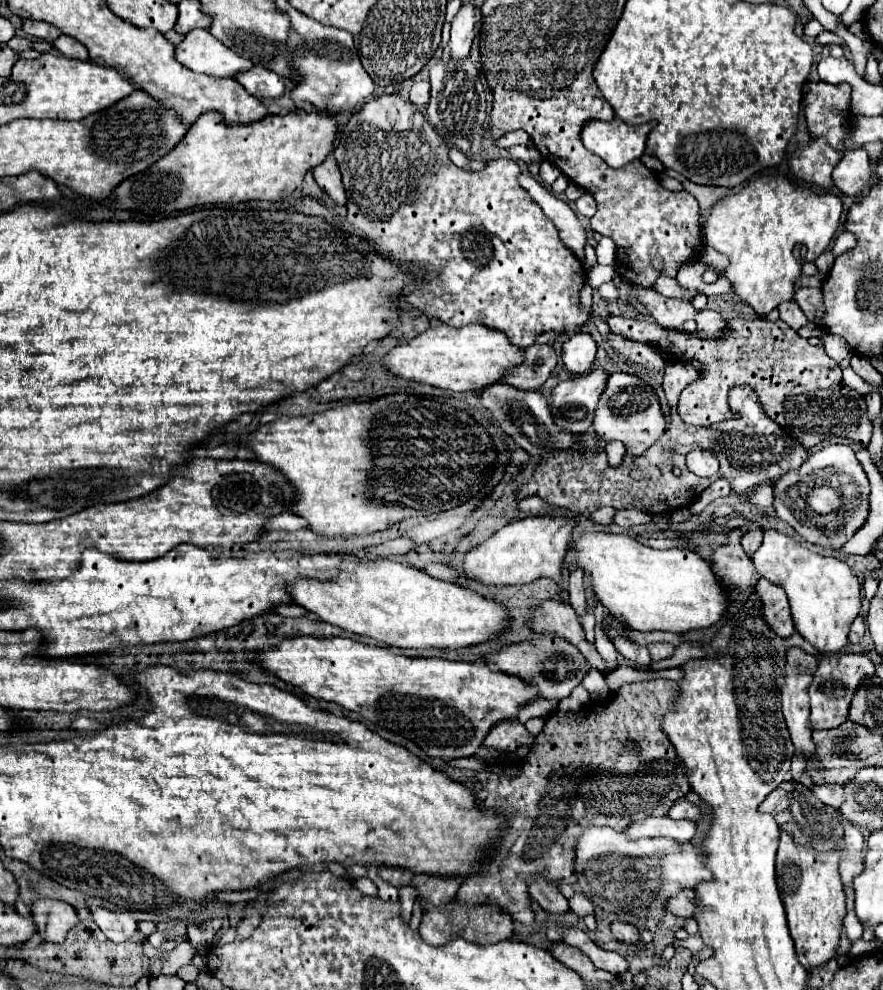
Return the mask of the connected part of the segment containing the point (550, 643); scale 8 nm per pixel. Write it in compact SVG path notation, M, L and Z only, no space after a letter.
M538 636L534 640L508 646L500 654L486 656L486 664L522 678L526 684L536 686L544 698L556 698L556 700L570 696L570 692L582 682L590 666L576 646L558 636Z

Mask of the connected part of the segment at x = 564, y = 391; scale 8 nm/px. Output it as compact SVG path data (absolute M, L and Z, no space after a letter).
M602 368L588 374L580 374L560 382L552 390L552 416L562 430L572 430L576 434L590 432L598 398L606 388L606 378L610 374Z

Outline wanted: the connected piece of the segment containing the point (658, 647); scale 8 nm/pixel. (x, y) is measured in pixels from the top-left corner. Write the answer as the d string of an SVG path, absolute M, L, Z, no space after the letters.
M652 644L652 646L648 646L648 650L650 650L654 662L660 662L660 660L670 658L674 654L674 646L672 644Z

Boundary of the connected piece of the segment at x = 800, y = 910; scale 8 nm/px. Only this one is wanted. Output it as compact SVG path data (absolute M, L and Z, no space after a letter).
M780 834L780 846L776 854L778 892L786 908L786 920L798 960L806 970L824 966L836 956L838 950L842 920L846 916L846 896L838 874L840 854L840 848L832 852L816 852L810 846L796 846L792 834Z

